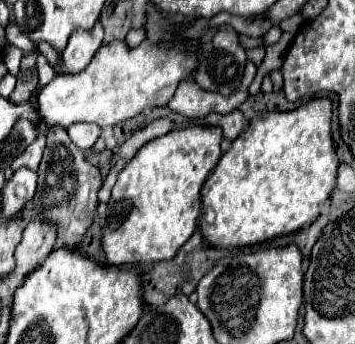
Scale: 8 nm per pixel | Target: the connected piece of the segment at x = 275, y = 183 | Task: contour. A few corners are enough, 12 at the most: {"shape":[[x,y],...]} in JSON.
{"shape":[[329,99],[263,111],[201,189],[209,247],[313,223],[339,159]]}

